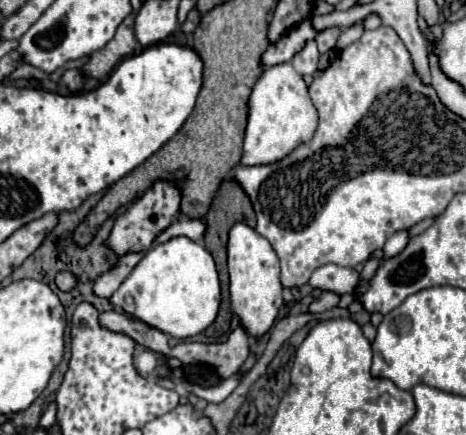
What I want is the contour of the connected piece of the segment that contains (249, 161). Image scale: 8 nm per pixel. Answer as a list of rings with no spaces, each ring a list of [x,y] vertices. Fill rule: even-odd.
[[[291,63],[273,65],[257,79],[249,99],[249,119],[245,131],[243,165],[269,165],[287,157],[293,149],[307,143],[317,129],[317,109],[313,107],[303,77]]]

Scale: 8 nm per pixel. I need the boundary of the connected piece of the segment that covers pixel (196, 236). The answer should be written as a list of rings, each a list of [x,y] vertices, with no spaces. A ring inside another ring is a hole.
[[[183,217],[181,221],[177,221],[177,223],[173,223],[169,229],[165,229],[165,233],[161,233],[161,237],[157,237],[157,241],[153,243],[153,245],[157,245],[157,243],[161,243],[161,241],[167,241],[167,239],[171,239],[171,237],[179,237],[179,235],[185,235],[185,237],[189,237],[191,241],[201,241],[203,239],[203,235],[205,235],[205,223],[201,221],[201,219],[189,219],[189,217]]]

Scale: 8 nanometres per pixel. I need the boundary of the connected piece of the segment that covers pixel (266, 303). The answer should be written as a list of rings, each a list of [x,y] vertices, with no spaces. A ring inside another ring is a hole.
[[[235,223],[229,231],[227,251],[233,311],[249,337],[263,337],[273,327],[279,307],[283,305],[283,287],[279,283],[279,259],[269,241],[245,223]]]

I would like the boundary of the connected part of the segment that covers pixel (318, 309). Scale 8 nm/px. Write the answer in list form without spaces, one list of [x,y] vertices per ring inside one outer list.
[[[325,291],[325,293],[321,293],[321,295],[309,305],[309,313],[323,313],[323,311],[335,307],[337,301],[339,301],[339,295]]]

